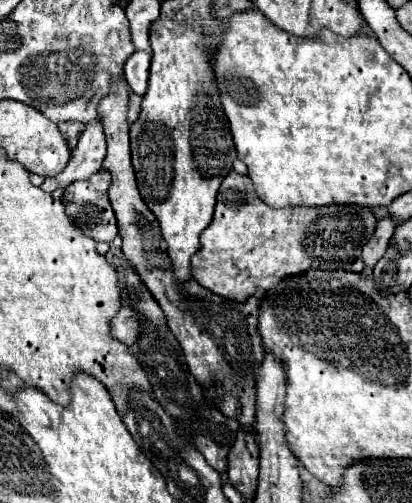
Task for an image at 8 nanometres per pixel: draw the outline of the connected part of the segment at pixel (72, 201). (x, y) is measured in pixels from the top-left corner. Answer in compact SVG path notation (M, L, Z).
M98 171L94 173L90 179L84 179L84 181L74 181L72 185L68 185L64 189L64 197L62 197L62 203L66 205L66 213L68 217L72 217L74 225L88 237L92 237L96 243L112 243L114 237L118 235L118 225L116 225L116 217L114 217L114 211L110 207L110 201L108 201L108 191L110 187L110 175L106 171Z

